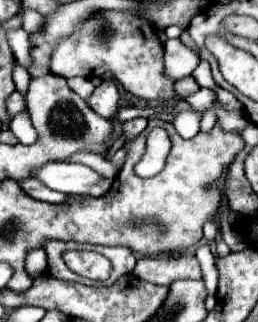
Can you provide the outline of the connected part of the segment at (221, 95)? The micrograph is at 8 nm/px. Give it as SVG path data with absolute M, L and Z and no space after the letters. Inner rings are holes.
M223 89L215 91L217 93L217 100L222 104L222 106L230 111L240 111L242 110L242 104L237 100L237 98L229 91L224 91Z

